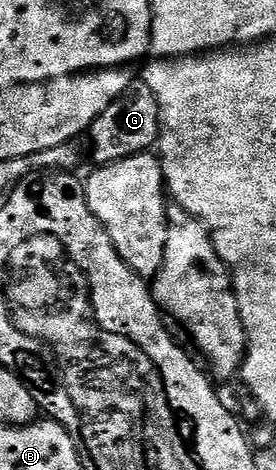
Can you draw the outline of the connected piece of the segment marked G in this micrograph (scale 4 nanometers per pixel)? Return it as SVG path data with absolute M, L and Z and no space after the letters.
M133 82L128 85L128 91L118 97L102 114L93 122L86 133L88 148L92 151L92 164L99 166L118 162L122 158L130 158L139 152L147 152L160 139L160 115L158 102L143 82Z

